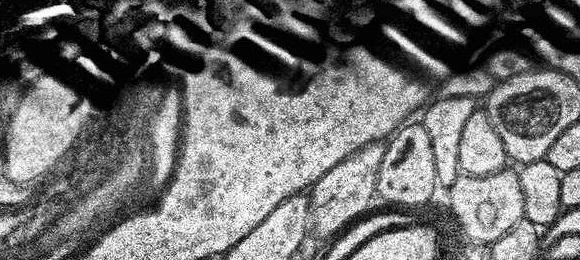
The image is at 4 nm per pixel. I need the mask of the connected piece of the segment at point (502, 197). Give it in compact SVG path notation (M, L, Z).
M510 167L503 168L497 174L484 176L459 175L450 186L451 212L464 232L466 239L473 243L492 244L505 230L513 230L517 222L523 219L521 202L521 182L518 171Z

